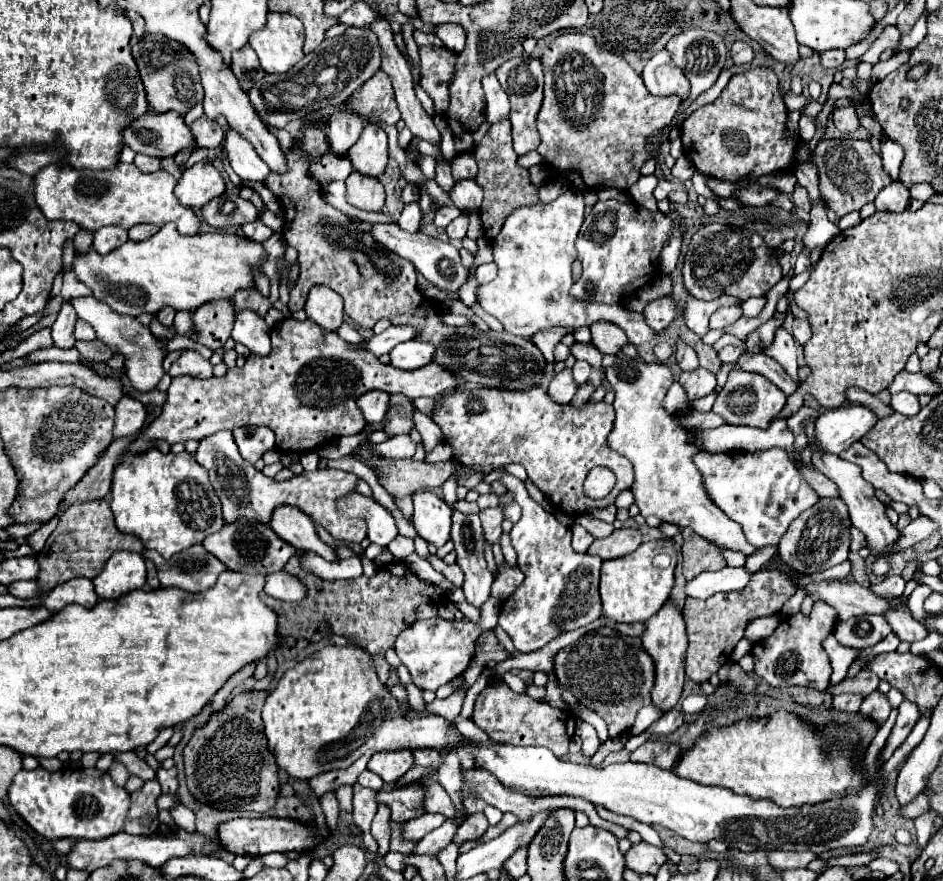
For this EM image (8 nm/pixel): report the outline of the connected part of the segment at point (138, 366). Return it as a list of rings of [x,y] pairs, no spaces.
[[[78,297],[78,299],[72,299],[72,307],[76,309],[76,315],[84,321],[88,321],[94,331],[96,331],[96,339],[100,339],[104,345],[108,345],[114,353],[126,357],[124,361],[124,369],[126,369],[126,377],[130,379],[132,387],[136,391],[152,391],[160,377],[164,375],[164,369],[162,369],[162,361],[164,357],[170,353],[170,351],[180,351],[180,349],[192,349],[201,354],[205,360],[210,360],[213,355],[213,351],[196,343],[190,341],[188,337],[174,337],[170,339],[168,343],[162,343],[158,341],[150,329],[146,325],[142,325],[136,317],[128,317],[128,315],[120,315],[116,311],[112,311],[104,301],[98,301],[96,297]]]

